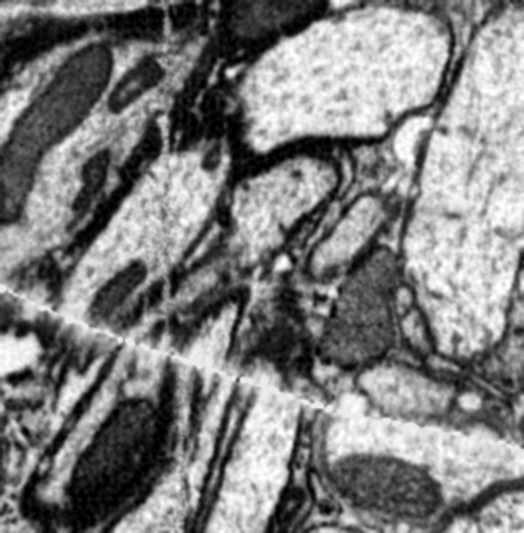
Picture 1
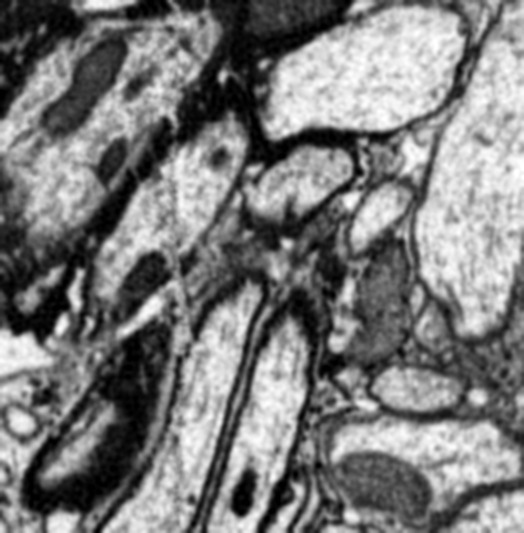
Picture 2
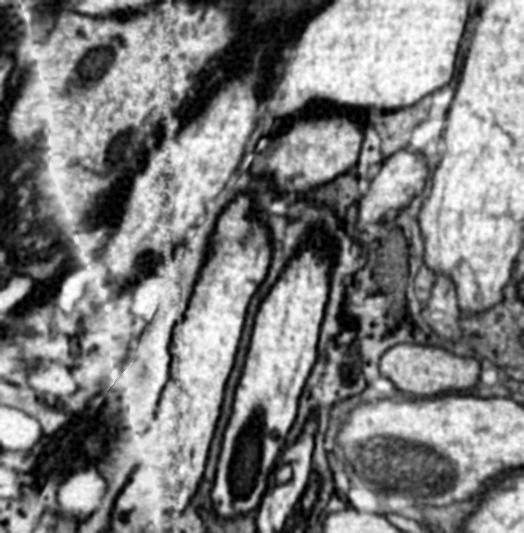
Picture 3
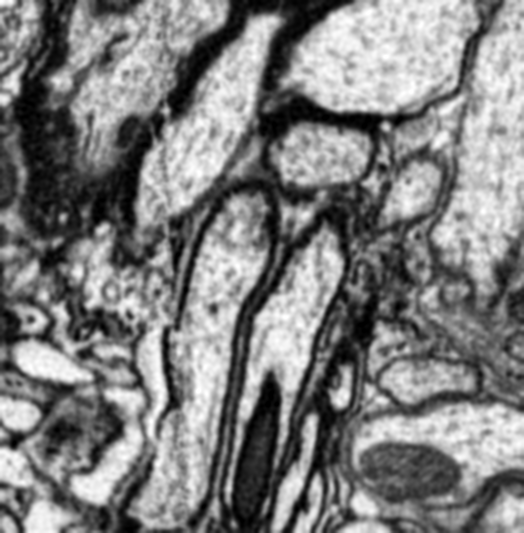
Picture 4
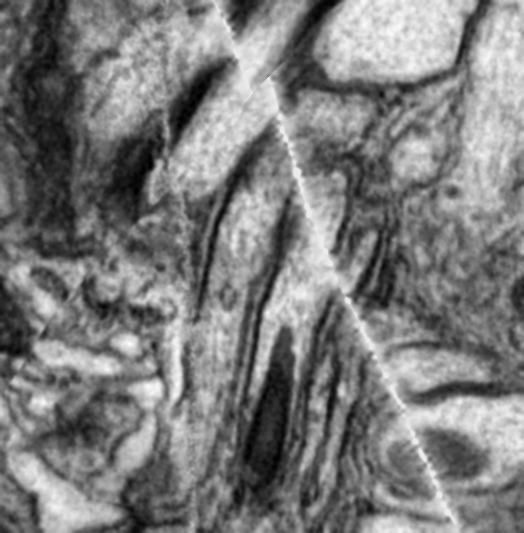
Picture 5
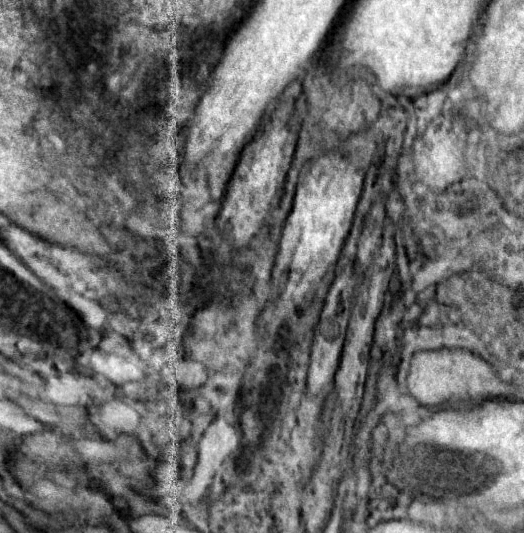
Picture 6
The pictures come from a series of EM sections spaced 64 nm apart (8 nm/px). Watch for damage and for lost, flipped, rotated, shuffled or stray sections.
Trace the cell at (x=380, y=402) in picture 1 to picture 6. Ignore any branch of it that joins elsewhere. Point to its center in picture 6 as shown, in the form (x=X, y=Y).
(x=449, y=375)

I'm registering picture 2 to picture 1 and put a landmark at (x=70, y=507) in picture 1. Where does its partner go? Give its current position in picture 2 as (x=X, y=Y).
(x=62, y=512)

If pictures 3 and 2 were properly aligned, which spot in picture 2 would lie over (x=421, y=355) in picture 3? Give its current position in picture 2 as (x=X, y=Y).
(x=416, y=371)

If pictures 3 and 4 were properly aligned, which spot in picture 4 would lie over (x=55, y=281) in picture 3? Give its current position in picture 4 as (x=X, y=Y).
(x=62, y=267)

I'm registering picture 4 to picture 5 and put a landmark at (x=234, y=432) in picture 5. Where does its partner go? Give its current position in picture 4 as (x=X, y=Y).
(x=225, y=449)

